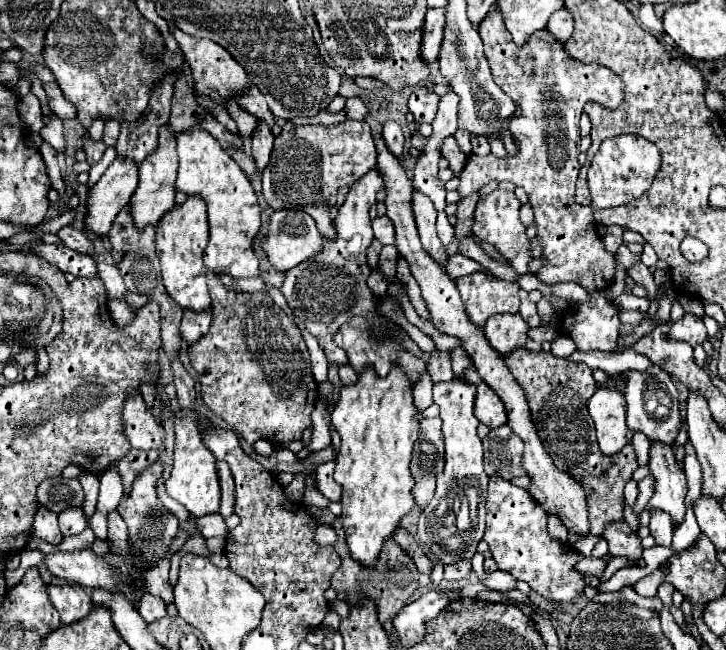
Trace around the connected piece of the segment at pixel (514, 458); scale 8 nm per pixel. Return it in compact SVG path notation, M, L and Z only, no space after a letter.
M507 425L491 429L483 439L485 449L485 473L491 477L523 477L525 469L521 467L521 439L509 431Z

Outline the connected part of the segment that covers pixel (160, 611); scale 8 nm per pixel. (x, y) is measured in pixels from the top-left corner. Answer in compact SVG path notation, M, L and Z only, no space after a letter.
M145 593L137 605L141 617L147 621L147 623L153 623L161 617L165 617L165 603L161 603L161 599L153 597L151 593Z

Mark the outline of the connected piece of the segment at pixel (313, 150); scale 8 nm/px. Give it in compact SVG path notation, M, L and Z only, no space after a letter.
M287 121L283 125L281 135L275 139L275 147L273 147L273 155L269 161L269 167L265 167L263 171L263 195L265 201L271 209L289 209L289 207L297 207L305 213L309 213L315 223L319 233L325 239L333 239L333 221L329 217L331 207L335 207L337 201L337 191L341 187L351 187L355 181L359 181L365 173L369 173L375 167L375 143L373 143L373 133L367 121L345 121L339 125L299 125L299 129L295 129L295 125L291 121Z

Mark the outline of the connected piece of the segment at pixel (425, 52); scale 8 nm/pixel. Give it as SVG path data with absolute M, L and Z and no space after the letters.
M429 9L425 15L423 39L421 39L421 59L425 63L437 61L441 39L443 39L443 25L445 25L445 19L441 19L441 9Z

